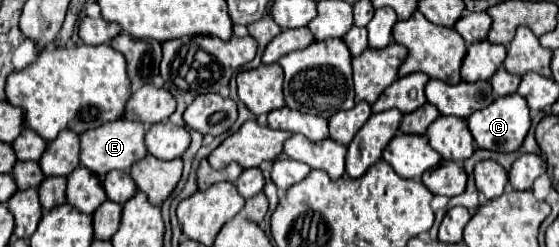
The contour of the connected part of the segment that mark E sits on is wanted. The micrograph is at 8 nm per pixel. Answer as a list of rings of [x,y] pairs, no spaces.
[[[120,117],[118,121],[104,123],[94,131],[84,131],[80,135],[80,163],[88,167],[96,175],[106,175],[112,169],[130,169],[130,165],[146,155],[144,147],[144,133],[146,127],[140,121],[128,121]]]

